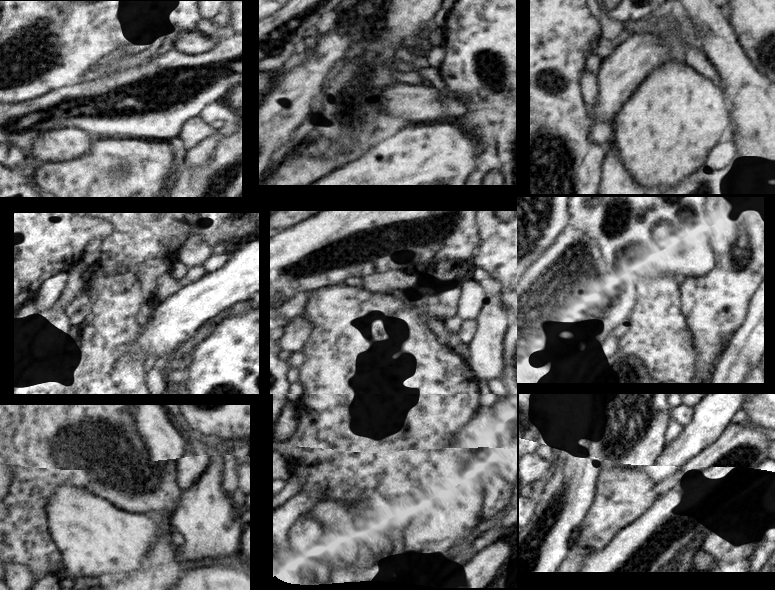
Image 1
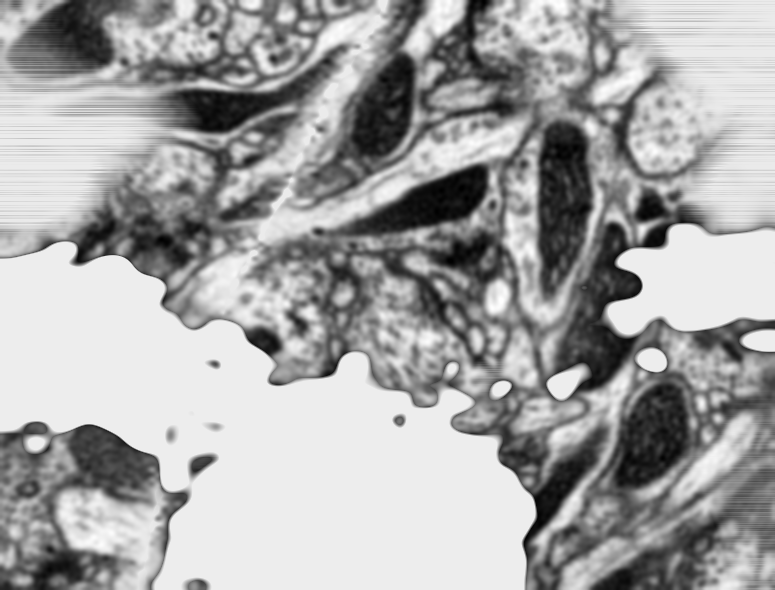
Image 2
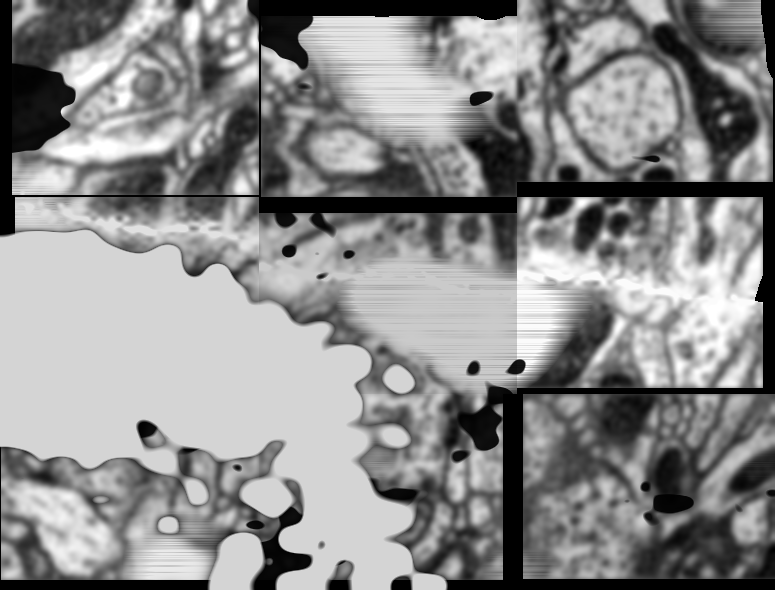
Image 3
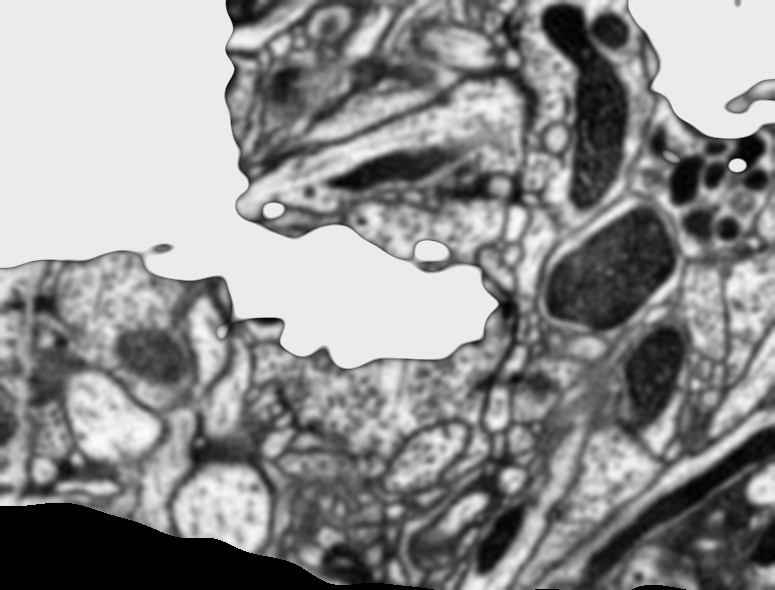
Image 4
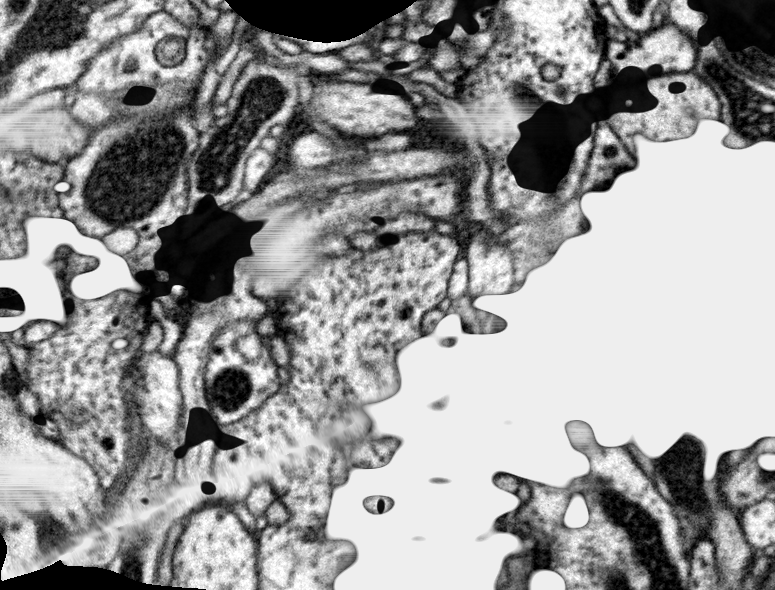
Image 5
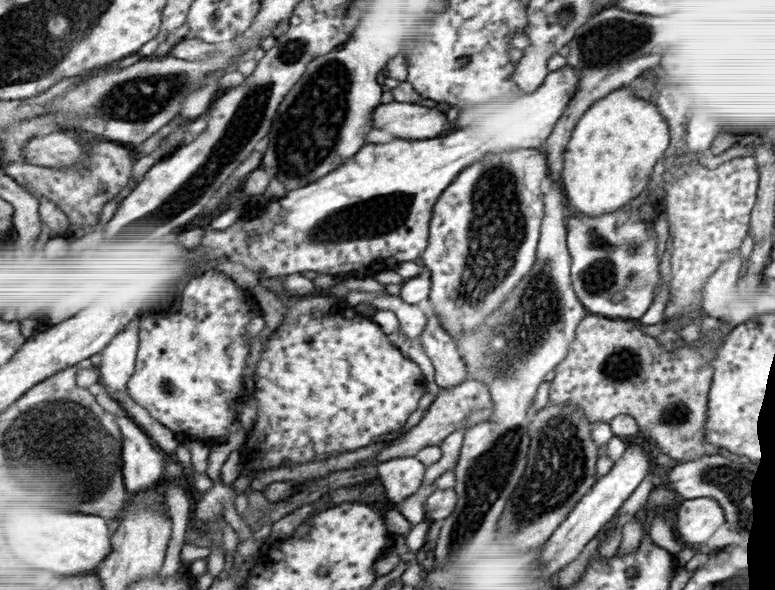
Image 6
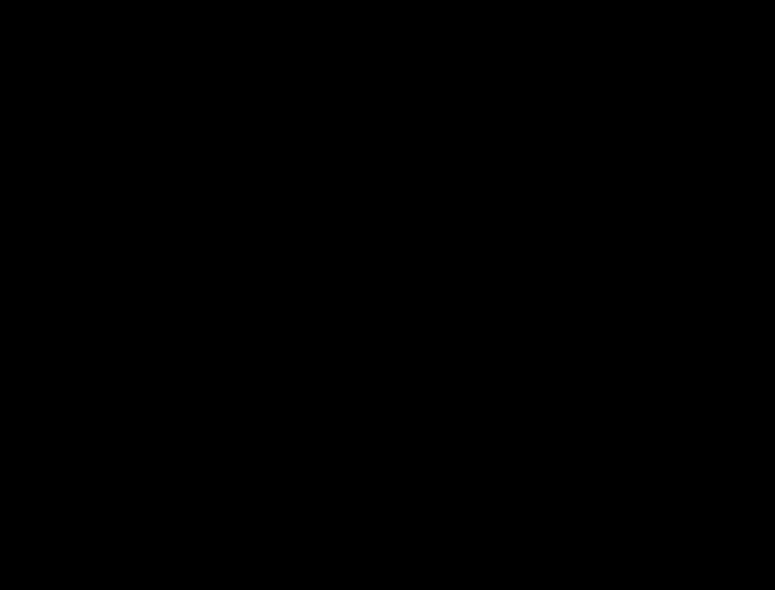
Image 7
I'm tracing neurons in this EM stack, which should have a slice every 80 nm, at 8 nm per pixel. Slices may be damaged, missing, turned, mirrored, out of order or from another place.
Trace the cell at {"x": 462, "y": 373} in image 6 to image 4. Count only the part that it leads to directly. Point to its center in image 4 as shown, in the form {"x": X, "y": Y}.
{"x": 540, "y": 240}

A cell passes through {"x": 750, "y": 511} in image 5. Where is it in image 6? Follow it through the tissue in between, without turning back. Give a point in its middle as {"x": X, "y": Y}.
{"x": 697, "y": 520}

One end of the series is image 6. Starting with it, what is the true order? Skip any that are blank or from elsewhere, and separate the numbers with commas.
6, 2, 1, 4, 3, 5

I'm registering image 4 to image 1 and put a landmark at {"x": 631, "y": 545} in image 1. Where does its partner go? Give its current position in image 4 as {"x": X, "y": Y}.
{"x": 617, "y": 524}

